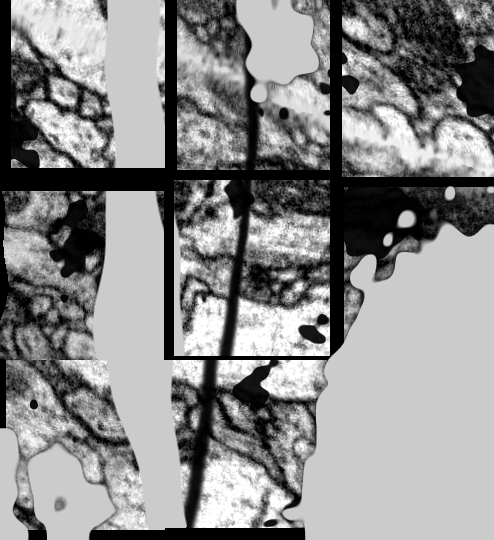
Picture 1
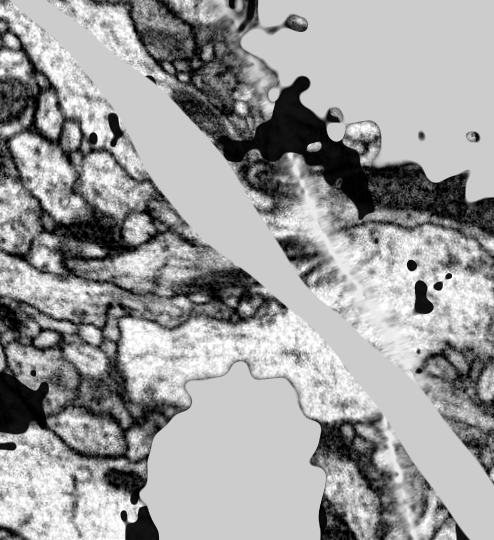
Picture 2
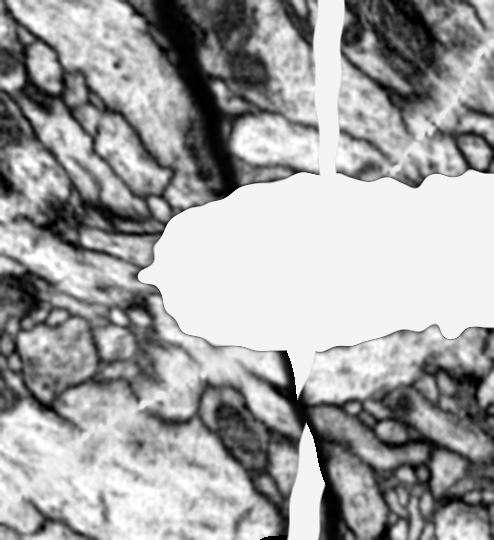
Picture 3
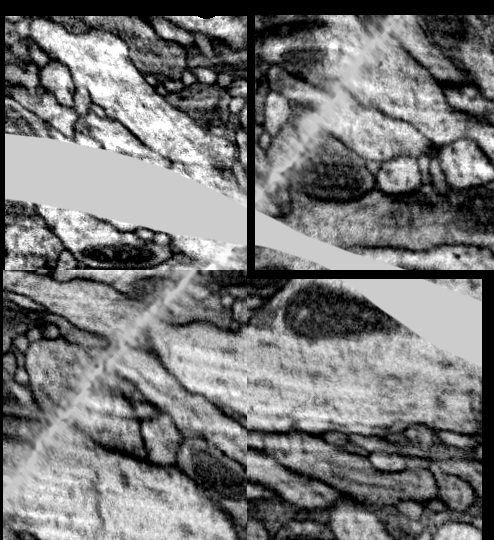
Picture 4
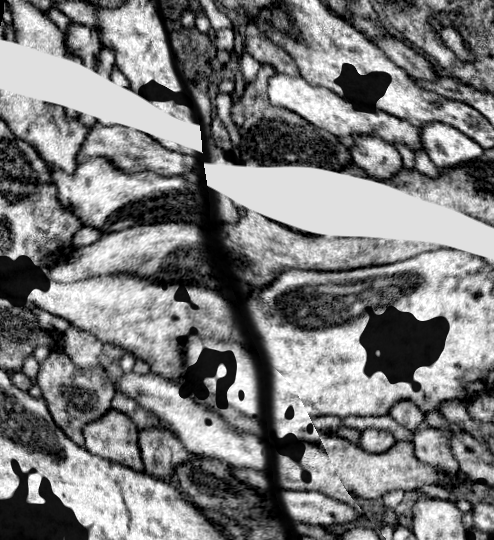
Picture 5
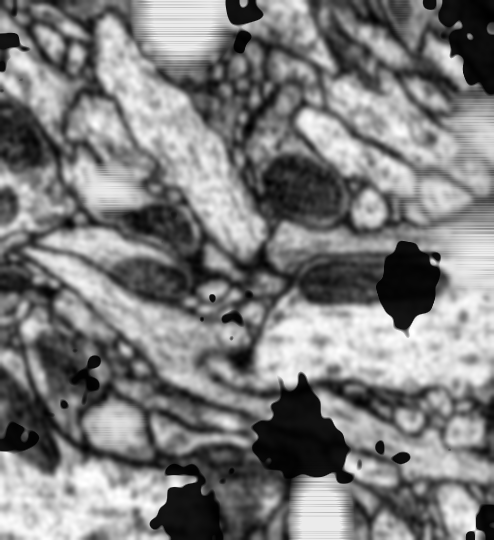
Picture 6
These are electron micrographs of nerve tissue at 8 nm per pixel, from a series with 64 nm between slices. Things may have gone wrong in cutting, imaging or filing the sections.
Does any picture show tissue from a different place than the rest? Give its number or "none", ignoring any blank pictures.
none

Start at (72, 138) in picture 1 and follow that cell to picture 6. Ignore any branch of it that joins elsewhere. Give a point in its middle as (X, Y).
(137, 214)

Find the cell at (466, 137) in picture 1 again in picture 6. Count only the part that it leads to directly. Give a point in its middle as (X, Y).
(441, 198)

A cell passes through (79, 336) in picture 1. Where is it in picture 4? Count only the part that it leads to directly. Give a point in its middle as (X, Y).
(191, 415)

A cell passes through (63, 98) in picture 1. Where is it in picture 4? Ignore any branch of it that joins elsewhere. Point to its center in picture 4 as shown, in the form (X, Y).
(57, 79)

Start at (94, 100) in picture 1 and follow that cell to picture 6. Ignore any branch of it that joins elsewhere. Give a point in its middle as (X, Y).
(78, 53)

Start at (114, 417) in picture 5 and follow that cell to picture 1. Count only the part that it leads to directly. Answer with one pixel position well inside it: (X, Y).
(112, 425)

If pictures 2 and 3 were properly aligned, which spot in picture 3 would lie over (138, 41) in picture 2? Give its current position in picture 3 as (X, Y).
(138, 23)

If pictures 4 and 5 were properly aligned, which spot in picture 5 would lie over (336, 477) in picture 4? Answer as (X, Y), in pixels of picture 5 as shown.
(336, 488)

